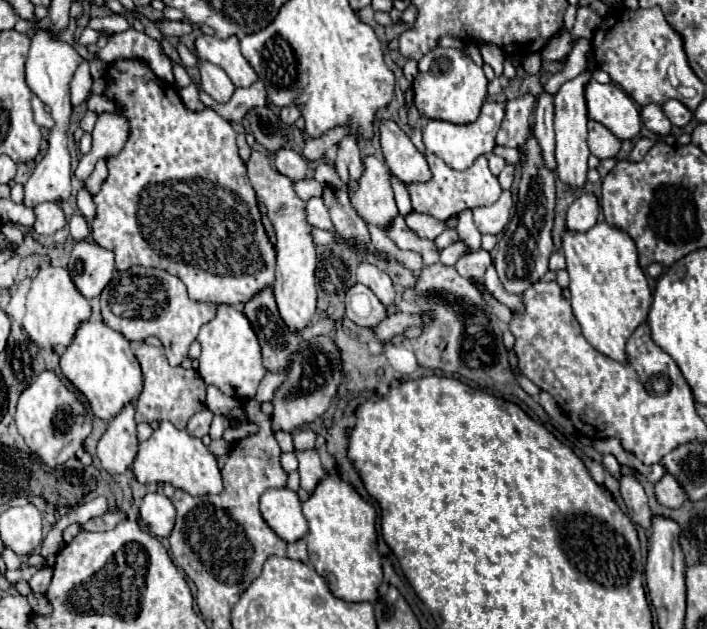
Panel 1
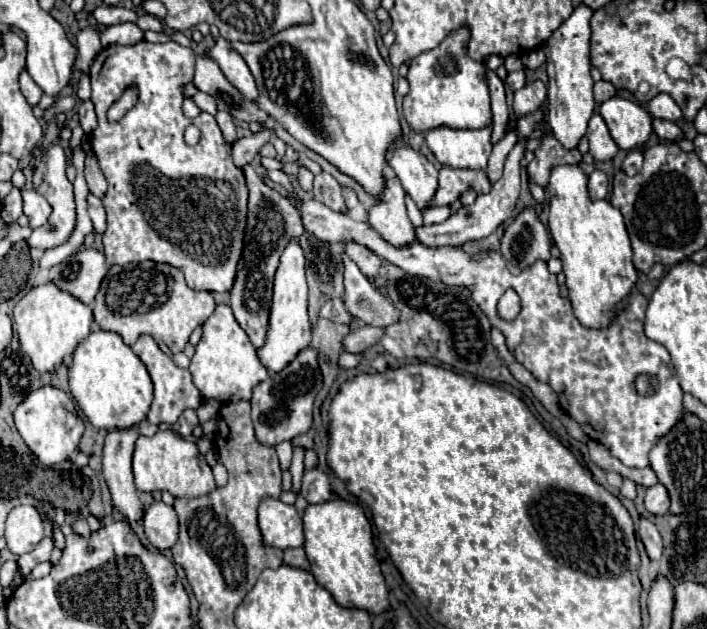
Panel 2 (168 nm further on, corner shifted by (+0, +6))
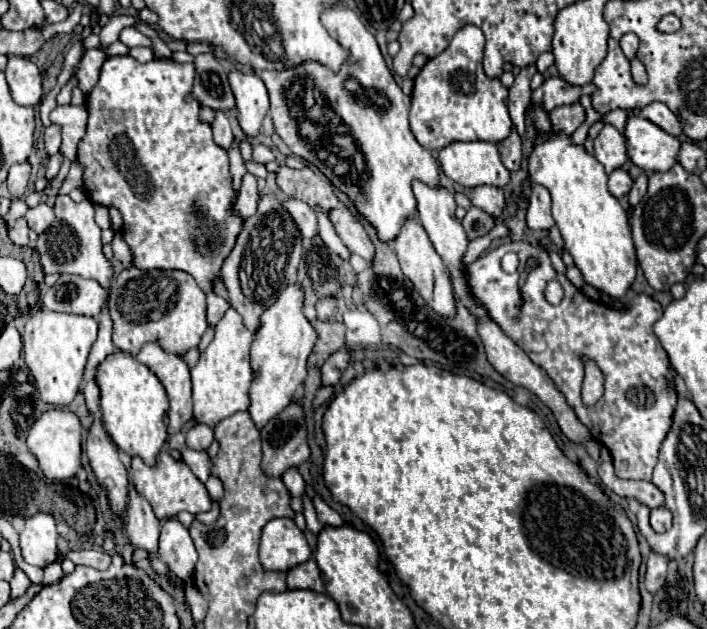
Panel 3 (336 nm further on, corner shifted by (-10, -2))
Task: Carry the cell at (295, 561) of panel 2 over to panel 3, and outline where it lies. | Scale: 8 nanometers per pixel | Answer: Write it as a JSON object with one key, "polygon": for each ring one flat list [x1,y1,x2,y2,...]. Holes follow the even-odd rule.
{"polygon":[[312,558,308,562,302,562,302,564,294,566,292,570,288,570,286,584,288,584,288,590,302,588,302,590,312,590,312,592,324,592,322,574,318,572,318,566]]}

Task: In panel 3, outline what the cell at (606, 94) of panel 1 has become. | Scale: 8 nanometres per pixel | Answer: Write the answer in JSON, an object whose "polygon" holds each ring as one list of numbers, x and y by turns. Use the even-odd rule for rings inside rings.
{"polygon":[[628,118,626,140,630,160,644,172,668,172,678,162,680,140,646,118]]}

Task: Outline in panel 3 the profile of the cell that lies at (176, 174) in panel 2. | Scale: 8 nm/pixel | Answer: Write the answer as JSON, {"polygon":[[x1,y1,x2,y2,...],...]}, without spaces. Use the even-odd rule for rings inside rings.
{"polygon":[[110,56,104,60,102,68,100,68,100,80,98,84,88,92,86,96,86,110,88,110,88,128,86,128,86,136,78,142,78,162,84,170,84,190,88,196,100,196,104,206,114,206,120,210,122,218,124,218,124,226,122,226,122,236,126,240,126,244,130,246,132,254,134,254,134,266,140,270,182,270,188,272,198,286,204,292,212,290,212,284,218,280,220,276,220,268,222,262,226,260,226,256,230,254,230,250,234,248,236,236,242,230,242,220,234,214,232,208,232,198,234,198,234,190,232,190,232,176,230,176,230,166,228,166,228,154,224,148,220,148,218,144,214,144,212,140,212,128,206,122,200,122,198,112,200,112,200,104,190,96,192,90,192,82,194,82,194,64,176,64,174,60,150,60,146,64,140,64,138,60,134,60,132,56]]}

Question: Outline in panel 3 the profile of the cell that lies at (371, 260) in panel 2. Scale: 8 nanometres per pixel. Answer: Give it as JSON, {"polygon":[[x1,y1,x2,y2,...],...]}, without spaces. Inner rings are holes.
{"polygon":[[338,206,334,210,328,210,328,220,332,222,336,234,340,236,340,240,344,242,344,246,354,252,360,254,368,264,374,258,374,246,368,240,362,224,350,214,350,210,346,206]]}

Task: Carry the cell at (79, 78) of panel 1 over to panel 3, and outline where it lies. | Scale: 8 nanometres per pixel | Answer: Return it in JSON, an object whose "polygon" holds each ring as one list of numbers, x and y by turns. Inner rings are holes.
{"polygon":[[56,124,48,126,46,132,44,132,44,148,46,148,46,154,48,154,48,156,54,156,54,154,58,152,60,140,62,140,62,138,60,138,60,128,58,128]]}

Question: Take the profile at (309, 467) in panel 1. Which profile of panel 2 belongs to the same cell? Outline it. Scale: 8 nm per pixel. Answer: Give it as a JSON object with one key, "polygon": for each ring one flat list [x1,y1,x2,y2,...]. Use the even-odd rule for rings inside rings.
{"polygon":[[314,466,312,470,306,470,302,478,300,494,308,500,308,504,320,504,332,498,332,490,330,490,326,472,322,472,318,466]]}

